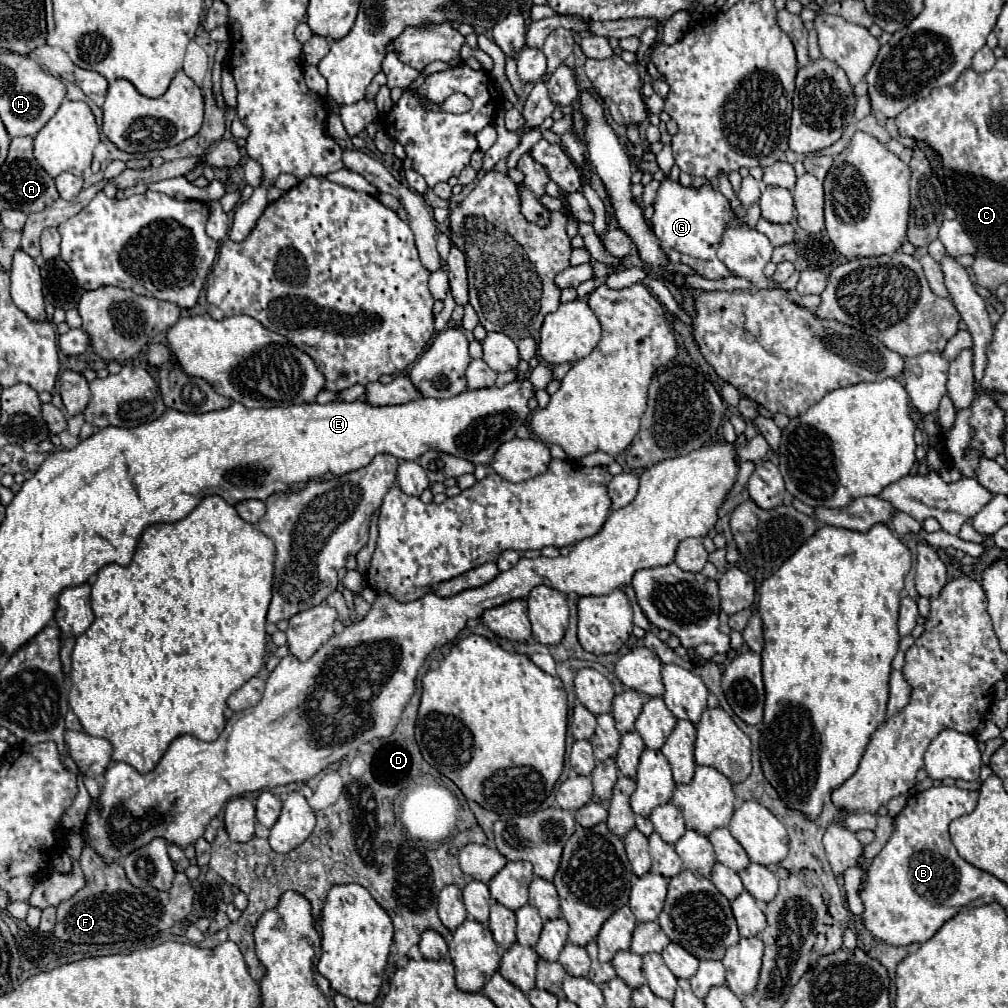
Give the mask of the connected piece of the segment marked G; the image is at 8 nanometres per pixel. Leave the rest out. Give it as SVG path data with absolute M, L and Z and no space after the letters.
M665 177L661 181L657 199L653 203L655 213L651 219L651 229L653 229L655 237L659 239L659 245L671 263L685 263L699 277L705 277L705 279L735 277L735 273L727 271L727 265L717 259L719 233L723 233L723 231L711 229L711 227L715 227L715 225L711 225L711 221L707 223L707 187L709 185L683 187L679 181L671 181L669 177Z

